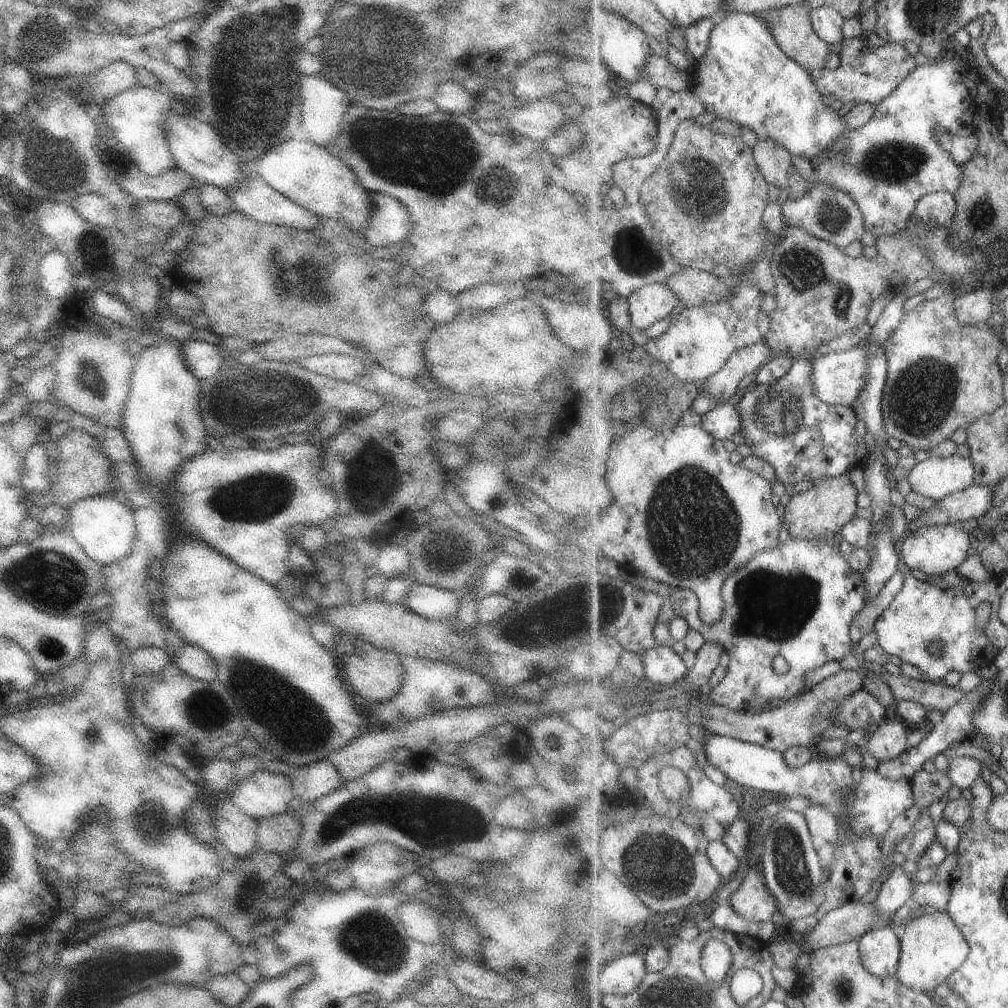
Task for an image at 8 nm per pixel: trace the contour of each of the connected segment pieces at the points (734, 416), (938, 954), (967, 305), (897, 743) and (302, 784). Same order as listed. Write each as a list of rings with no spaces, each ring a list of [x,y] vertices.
[[[721,403],[702,416],[701,425],[716,439],[731,439],[736,432],[743,431],[743,412],[738,405]]]
[[[928,909],[921,917],[910,922],[902,931],[901,939],[903,959],[897,977],[910,988],[925,993],[934,992],[947,982],[967,962],[972,950],[971,941],[964,936],[963,929],[950,916],[950,912],[937,909]]]
[[[983,287],[956,298],[956,316],[962,324],[976,326],[976,324],[991,321],[994,314],[994,304],[997,303],[995,292]]]
[[[893,716],[881,725],[880,730],[872,734],[867,744],[866,753],[879,762],[898,759],[911,748],[908,744],[908,730],[903,720]]]
[[[328,758],[289,772],[298,803],[315,801],[344,786],[345,780]]]

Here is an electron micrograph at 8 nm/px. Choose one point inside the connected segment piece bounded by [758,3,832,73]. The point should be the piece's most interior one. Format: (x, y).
(792, 25)

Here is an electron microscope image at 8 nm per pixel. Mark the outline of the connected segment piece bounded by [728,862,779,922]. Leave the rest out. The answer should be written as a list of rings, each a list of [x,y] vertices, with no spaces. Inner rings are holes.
[[[764,863],[751,865],[752,874],[744,886],[740,886],[728,899],[730,904],[752,922],[768,922],[776,916],[779,904],[766,884]]]

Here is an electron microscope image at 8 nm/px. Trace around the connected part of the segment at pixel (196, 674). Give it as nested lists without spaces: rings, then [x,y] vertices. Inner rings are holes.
[[[184,640],[180,644],[182,647],[174,662],[184,674],[188,674],[196,680],[202,680],[202,682],[210,683],[217,679],[216,662],[212,660],[212,656],[208,656],[208,652],[204,652],[199,646],[192,646]]]

